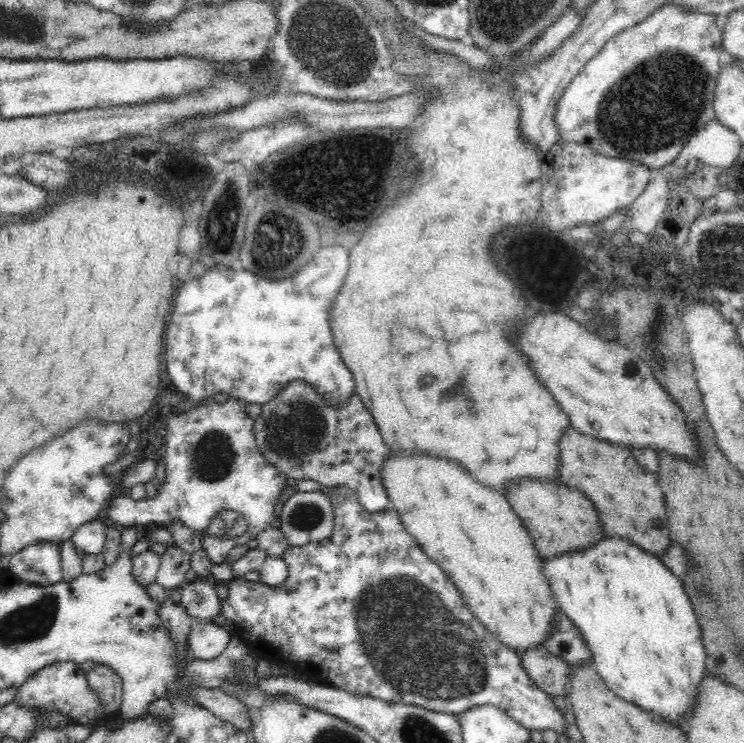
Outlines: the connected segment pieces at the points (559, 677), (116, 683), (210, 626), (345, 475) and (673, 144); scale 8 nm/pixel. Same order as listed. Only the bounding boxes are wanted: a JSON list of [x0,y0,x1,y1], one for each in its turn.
[[516,647,571,696],[86,665,122,717],[187,622,234,661],[252,381,390,513],[554,4,723,169]]

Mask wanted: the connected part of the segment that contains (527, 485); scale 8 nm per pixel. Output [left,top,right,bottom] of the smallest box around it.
[503,478,603,558]

